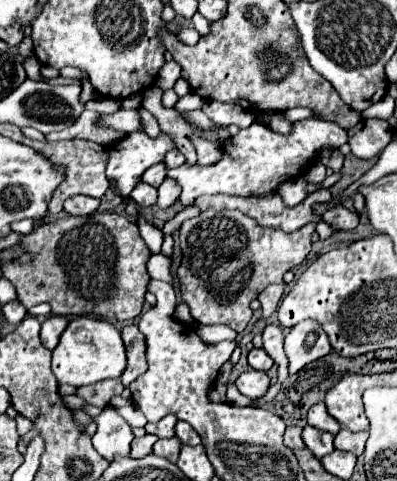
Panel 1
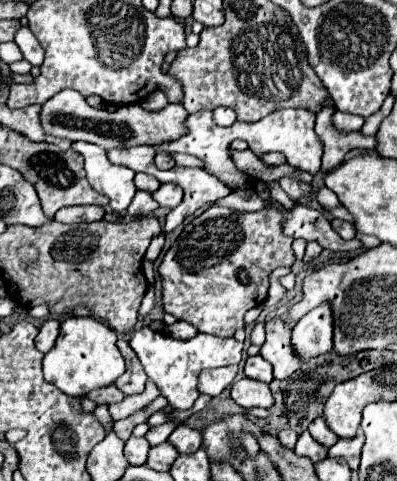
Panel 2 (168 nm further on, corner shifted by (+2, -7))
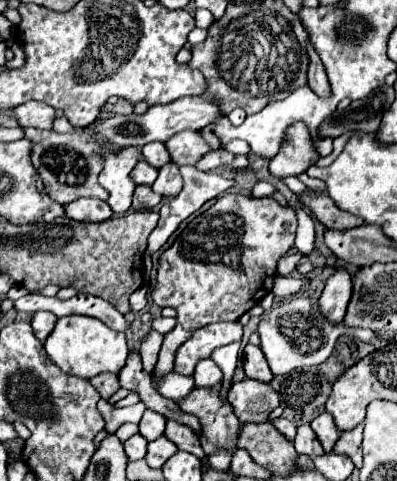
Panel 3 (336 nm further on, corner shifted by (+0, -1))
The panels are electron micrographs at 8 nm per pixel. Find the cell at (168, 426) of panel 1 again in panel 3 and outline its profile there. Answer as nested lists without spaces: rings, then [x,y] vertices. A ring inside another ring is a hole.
[[[146,410],[142,420],[140,420],[140,434],[146,440],[156,440],[160,436],[164,436],[164,428],[166,428],[166,418],[158,412]]]

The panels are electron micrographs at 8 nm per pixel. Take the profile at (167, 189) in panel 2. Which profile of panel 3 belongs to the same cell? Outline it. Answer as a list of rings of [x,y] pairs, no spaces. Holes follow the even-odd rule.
[[[176,164],[162,166],[156,182],[152,184],[152,190],[160,196],[178,196],[182,190],[182,176],[178,172],[178,166]]]

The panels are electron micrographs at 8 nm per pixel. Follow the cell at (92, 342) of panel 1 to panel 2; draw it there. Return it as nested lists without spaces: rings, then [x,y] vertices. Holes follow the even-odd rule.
[[[68,318],[60,324],[54,348],[44,356],[44,378],[68,396],[86,396],[90,390],[110,386],[124,372],[124,358],[116,346],[116,332],[98,318]]]

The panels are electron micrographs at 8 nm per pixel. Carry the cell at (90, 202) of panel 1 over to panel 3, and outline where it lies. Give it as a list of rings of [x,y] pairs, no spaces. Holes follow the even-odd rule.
[[[80,198],[64,206],[66,216],[72,220],[82,220],[82,222],[104,222],[112,216],[112,210],[108,202],[102,200],[92,200],[92,198]]]

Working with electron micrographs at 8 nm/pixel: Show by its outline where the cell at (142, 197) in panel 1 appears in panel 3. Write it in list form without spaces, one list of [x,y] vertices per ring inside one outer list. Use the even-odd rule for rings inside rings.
[[[136,186],[134,190],[134,200],[132,200],[132,210],[150,210],[162,200],[160,194],[156,194],[150,186]]]

